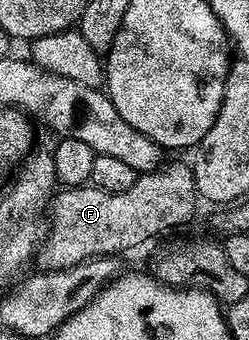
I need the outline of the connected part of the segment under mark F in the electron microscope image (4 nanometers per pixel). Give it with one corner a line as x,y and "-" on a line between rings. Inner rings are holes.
163,163
155,172
144,172
138,181
123,192
105,192
102,188
83,186
59,191
48,205
48,231
46,240
36,253
39,269
51,272
61,268
71,268
85,260
97,260
99,256
117,257
118,252
138,248
161,232
170,232
181,224
186,224
194,216
194,207
200,204
198,187
194,181
194,169
189,163

